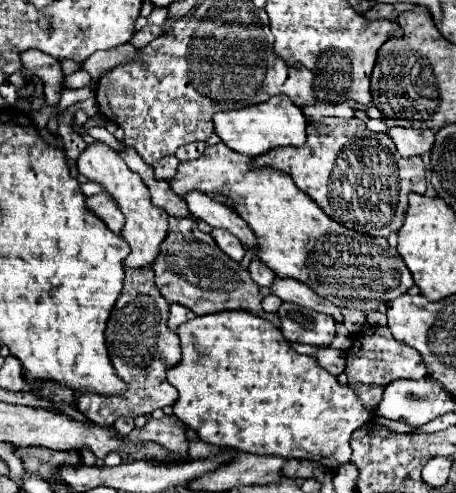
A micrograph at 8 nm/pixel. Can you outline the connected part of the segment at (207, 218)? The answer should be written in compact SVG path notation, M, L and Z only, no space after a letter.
M190 192L190 194L180 196L180 198L186 202L188 212L194 218L204 220L212 228L226 228L226 230L230 230L234 236L238 236L242 240L244 248L250 248L254 252L254 258L258 256L256 236L252 234L250 226L232 208L220 204L218 200L212 200L204 192Z

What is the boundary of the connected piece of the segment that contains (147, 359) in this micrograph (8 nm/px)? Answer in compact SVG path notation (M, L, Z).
M124 268L124 272L124 290L108 320L106 344L118 376L128 384L128 392L122 396L76 392L78 410L98 426L112 426L120 416L138 418L152 414L156 408L172 406L178 398L176 388L166 380L166 370L180 360L178 334L168 328L170 304L158 292L152 268Z

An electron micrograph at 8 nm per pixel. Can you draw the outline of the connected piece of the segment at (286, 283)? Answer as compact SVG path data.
M276 278L272 284L272 294L276 294L278 298L286 300L286 302L294 302L300 304L304 308L310 308L314 312L322 312L332 316L336 322L342 322L342 314L340 310L328 302L326 298L318 296L314 290L310 290L306 284L298 282L298 280L290 280L290 278Z

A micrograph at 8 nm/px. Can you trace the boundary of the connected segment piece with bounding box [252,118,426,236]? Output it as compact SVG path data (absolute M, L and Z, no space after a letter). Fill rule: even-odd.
M322 118L308 122L306 128L306 144L294 148L274 148L268 154L252 158L254 168L274 168L278 172L290 174L294 184L308 194L332 220L338 224L352 228L356 232L368 236L388 236L398 232L404 214L408 208L408 194L424 194L426 192L426 178L424 178L424 162L418 156L402 158L394 148L394 142L386 134L376 134L366 128L366 124L358 118Z

